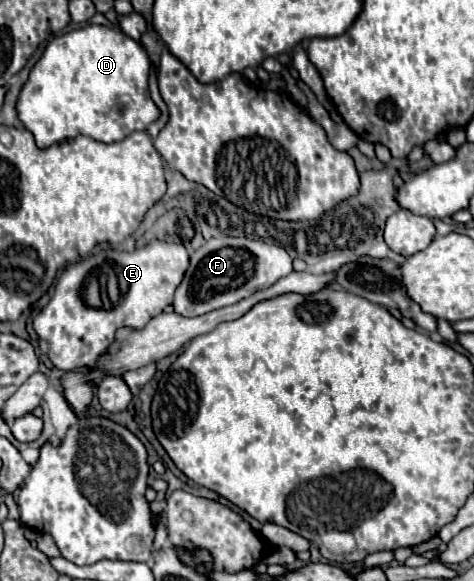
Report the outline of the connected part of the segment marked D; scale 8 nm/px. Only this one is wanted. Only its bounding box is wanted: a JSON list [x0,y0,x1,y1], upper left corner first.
[17,25,161,149]

